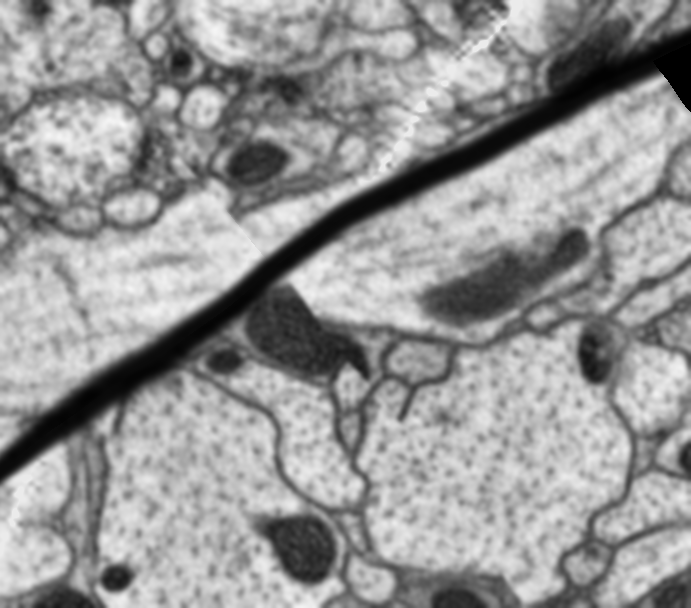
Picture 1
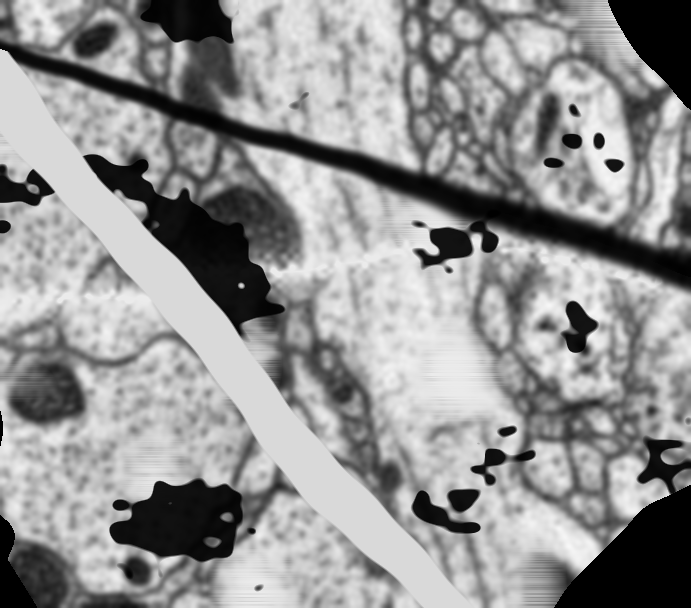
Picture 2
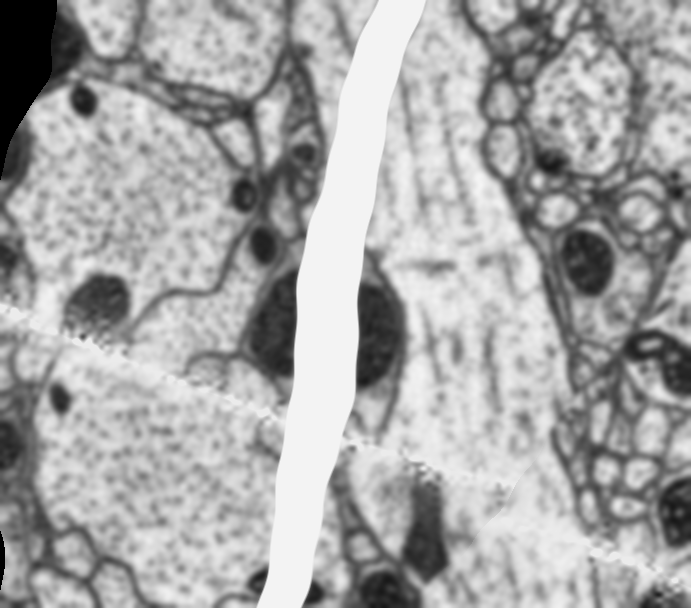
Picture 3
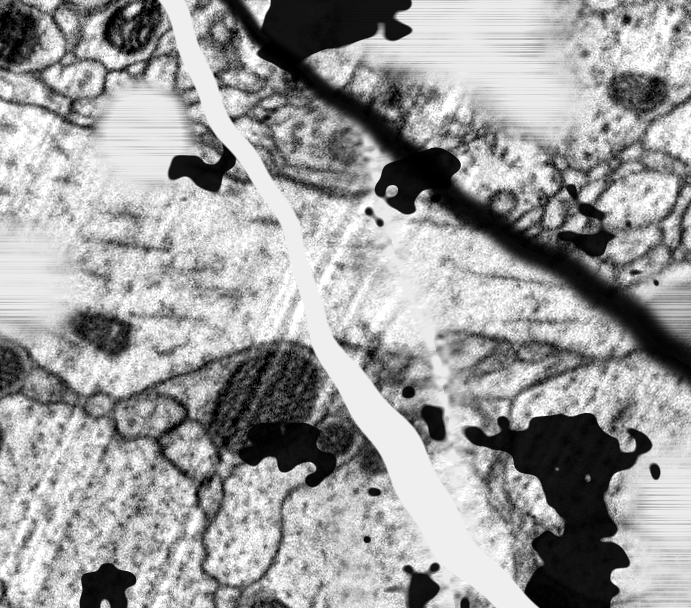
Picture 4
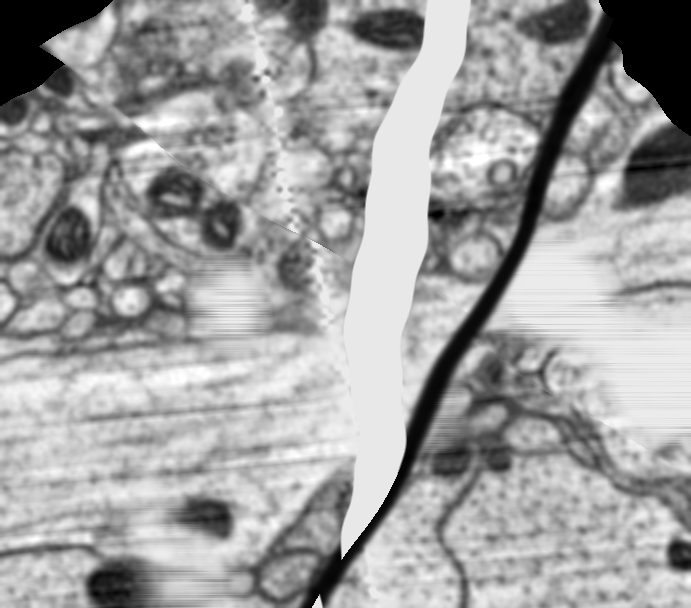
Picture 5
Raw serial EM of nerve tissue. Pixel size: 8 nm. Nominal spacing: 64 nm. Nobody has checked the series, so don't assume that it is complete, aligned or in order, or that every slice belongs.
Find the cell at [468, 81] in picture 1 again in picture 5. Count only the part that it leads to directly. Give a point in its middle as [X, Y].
[44, 316]

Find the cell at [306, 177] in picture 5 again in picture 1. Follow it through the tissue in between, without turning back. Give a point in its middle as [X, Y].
[203, 107]

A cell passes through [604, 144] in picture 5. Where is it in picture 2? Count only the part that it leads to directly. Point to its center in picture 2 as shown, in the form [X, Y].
[590, 511]

